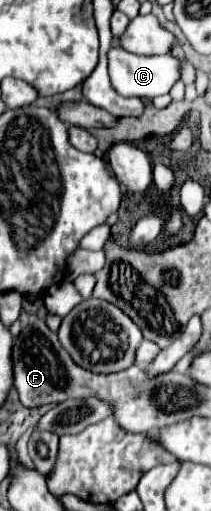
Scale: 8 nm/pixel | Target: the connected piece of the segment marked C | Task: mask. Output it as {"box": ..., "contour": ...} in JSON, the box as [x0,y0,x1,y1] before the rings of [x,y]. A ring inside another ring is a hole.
{"box":[107,46,179,98],"contour":[[[113,46],[107,52],[109,60],[109,78],[111,86],[119,96],[125,98],[155,98],[161,94],[169,94],[171,86],[179,80],[179,60],[165,56],[137,56],[131,52],[125,52],[119,46]]]}

